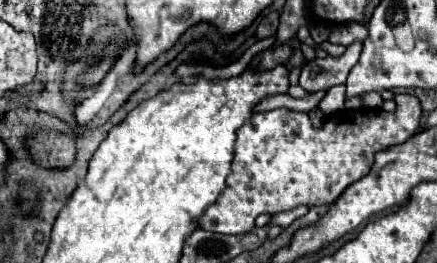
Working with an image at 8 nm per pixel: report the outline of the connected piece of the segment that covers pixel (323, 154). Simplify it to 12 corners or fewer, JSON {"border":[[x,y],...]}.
{"border":[[419,98],[323,128],[287,108],[237,132],[203,230],[331,204],[375,152],[415,134]]}

